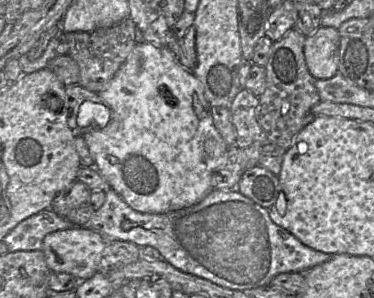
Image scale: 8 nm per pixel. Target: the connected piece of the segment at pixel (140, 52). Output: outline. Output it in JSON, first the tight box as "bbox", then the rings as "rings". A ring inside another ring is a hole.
{"bbox":[83,41,229,214],"rings":[[[145,41],[136,43],[126,61],[122,64],[118,72],[108,84],[108,87],[98,93],[102,100],[111,109],[111,117],[107,125],[102,129],[94,129],[83,135],[85,143],[95,160],[95,168],[100,172],[103,178],[108,182],[111,189],[115,190],[123,200],[135,211],[140,213],[162,214],[171,211],[180,210],[190,207],[202,201],[212,190],[212,174],[227,159],[229,146],[224,141],[221,134],[216,129],[212,114],[211,106],[204,95],[204,89],[201,82],[190,71],[182,68],[177,63],[173,53],[167,47],[157,47]],[[166,87],[178,99],[178,105],[170,106],[161,94],[161,90]],[[207,139],[213,139],[216,143],[215,150],[208,155],[204,150],[204,142]]]}

